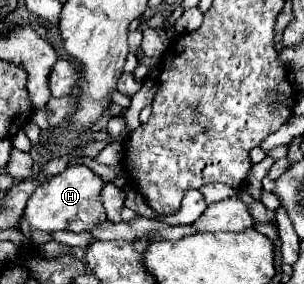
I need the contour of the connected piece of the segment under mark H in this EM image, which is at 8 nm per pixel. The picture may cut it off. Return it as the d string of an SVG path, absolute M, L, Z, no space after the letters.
M73 164L67 166L65 172L51 176L45 184L41 184L33 196L29 198L29 204L25 206L23 216L27 218L27 222L35 228L35 230L45 230L45 232L57 232L57 230L67 230L71 228L71 232L91 232L95 228L95 224L105 222L105 210L103 210L103 202L101 202L101 188L103 188L103 178L97 176L95 172L91 172L85 164Z

